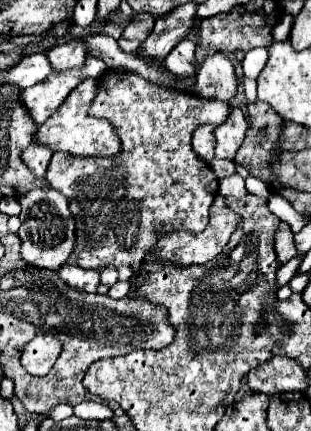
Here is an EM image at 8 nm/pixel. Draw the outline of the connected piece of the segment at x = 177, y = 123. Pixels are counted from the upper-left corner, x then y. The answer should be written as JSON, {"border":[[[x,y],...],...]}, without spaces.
{"border":[[[105,69],[105,73],[99,77],[97,95],[89,107],[89,115],[103,117],[113,125],[121,141],[121,151],[113,157],[77,157],[59,151],[51,159],[47,181],[53,189],[69,197],[69,207],[77,223],[77,265],[83,269],[119,269],[127,265],[137,271],[141,267],[141,259],[153,245],[155,225],[165,223],[165,233],[171,229],[187,229],[191,233],[199,233],[203,227],[207,227],[209,207],[217,195],[217,179],[211,167],[195,155],[191,147],[191,135],[199,125],[225,123],[229,117],[229,105],[197,99],[191,93],[157,87],[131,71]]]}

